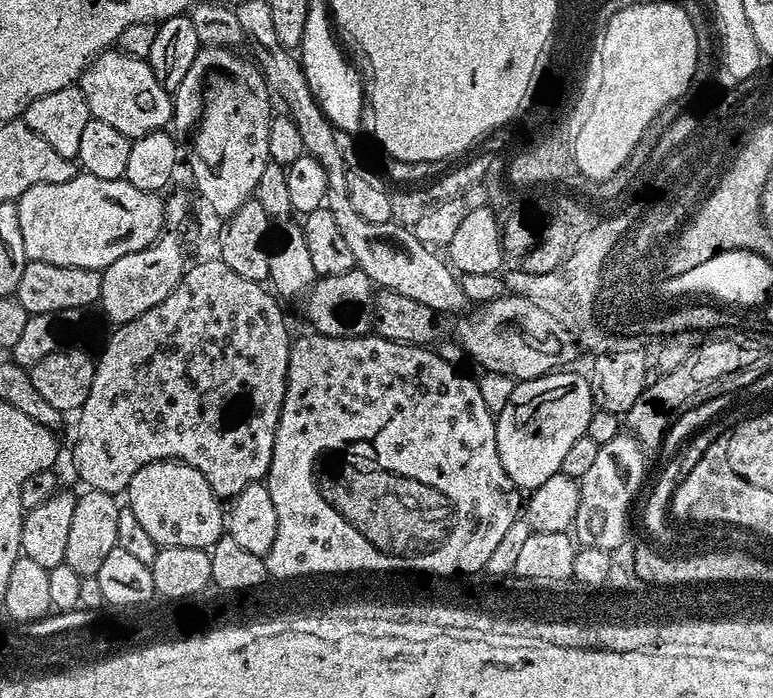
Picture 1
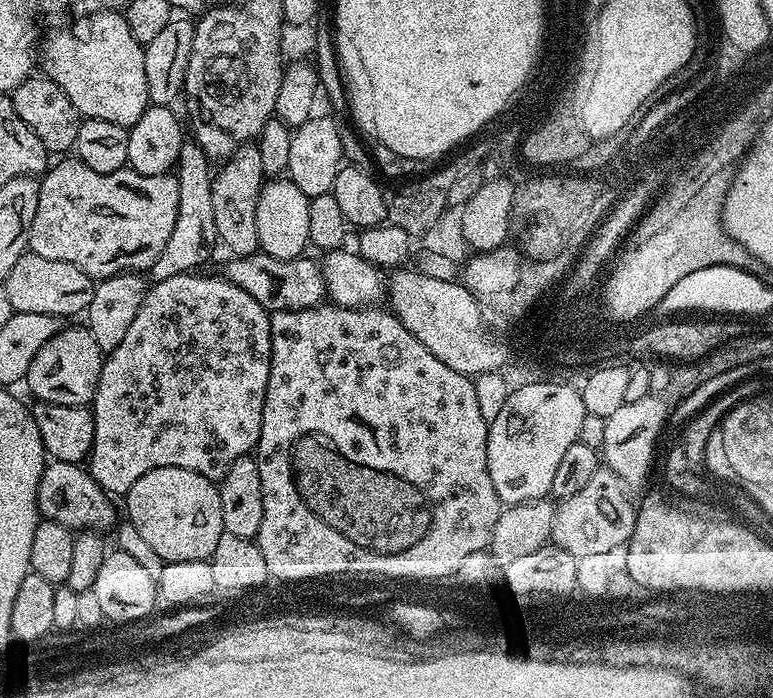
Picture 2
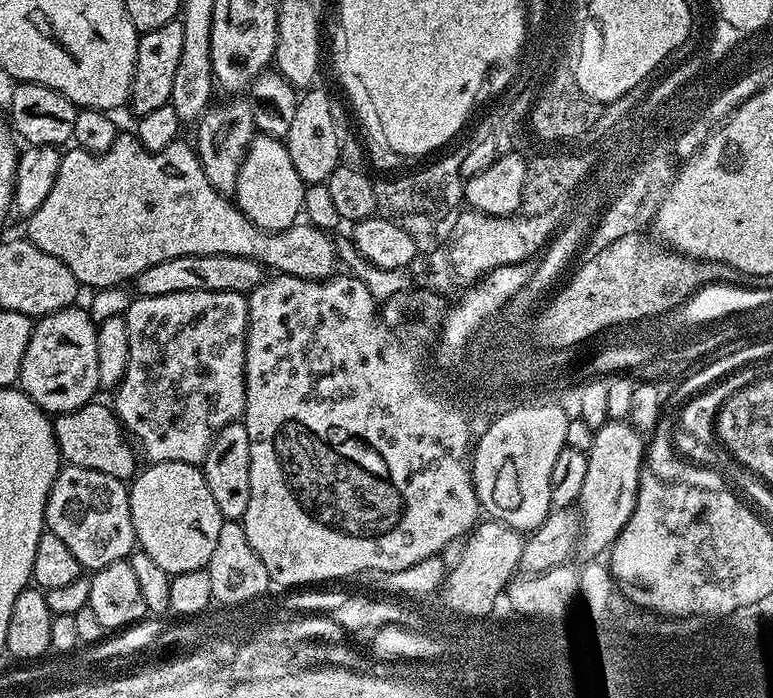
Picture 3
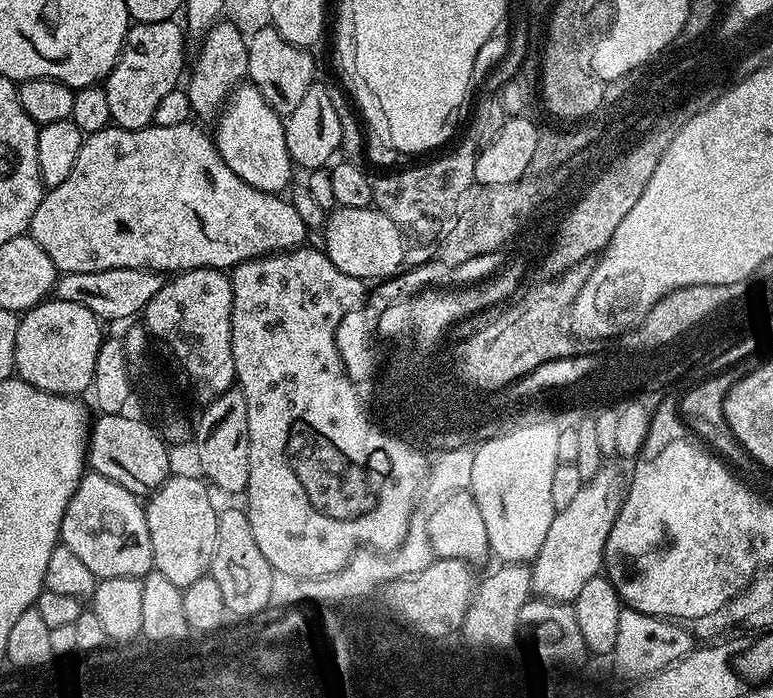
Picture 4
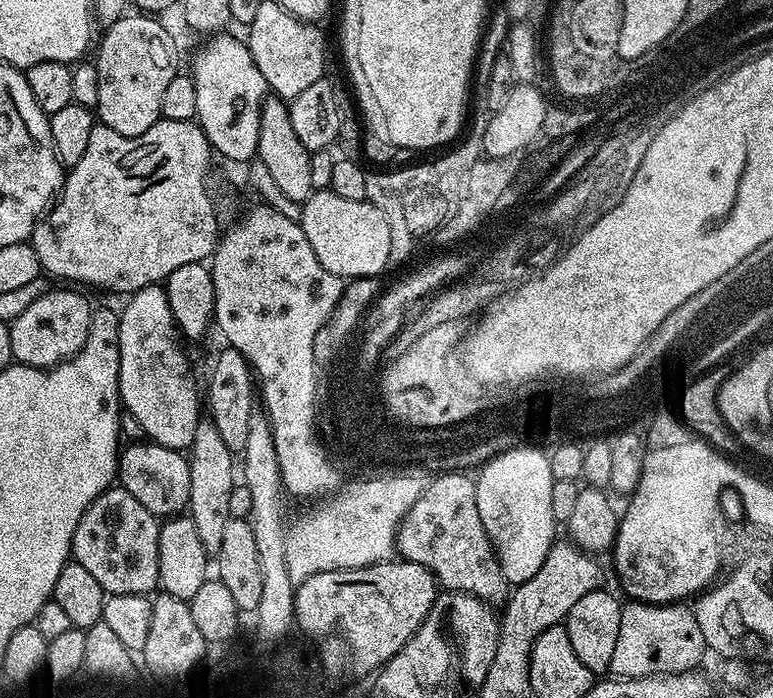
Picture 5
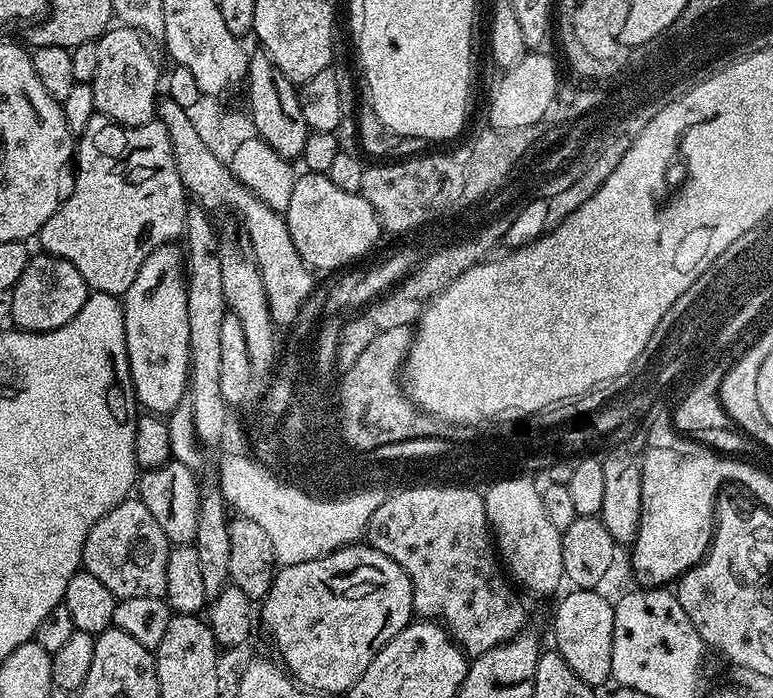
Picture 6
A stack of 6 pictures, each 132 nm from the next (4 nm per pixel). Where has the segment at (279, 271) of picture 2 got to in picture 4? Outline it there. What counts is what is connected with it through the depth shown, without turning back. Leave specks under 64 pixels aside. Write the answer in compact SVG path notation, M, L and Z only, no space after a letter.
M115 268L114 270L86 270L85 272L65 272L57 275L54 289L55 299L66 302L78 302L78 306L86 306L90 314L97 316L101 322L108 320L128 320L131 316L139 317L144 308L162 290L165 277L158 272L151 272L148 268Z

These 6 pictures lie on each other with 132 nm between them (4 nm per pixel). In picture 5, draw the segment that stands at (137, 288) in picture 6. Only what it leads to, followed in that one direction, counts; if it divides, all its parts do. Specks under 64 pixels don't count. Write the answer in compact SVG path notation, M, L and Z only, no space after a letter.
M151 284L139 288L127 297L128 305L119 309L120 325L118 326L119 358L119 392L123 409L142 426L145 437L155 444L166 446L176 451L191 449L194 431L202 419L202 406L198 404L196 382L188 362L188 356L180 345L182 333L174 322L170 312L170 302L160 284Z

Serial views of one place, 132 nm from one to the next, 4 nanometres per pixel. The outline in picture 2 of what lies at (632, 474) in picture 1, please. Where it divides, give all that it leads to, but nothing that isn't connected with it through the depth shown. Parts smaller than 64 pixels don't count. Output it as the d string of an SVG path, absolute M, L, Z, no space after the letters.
M606 466L601 467L578 494L570 494L570 498L556 504L551 543L574 557L623 549L632 536L636 521L636 508L624 491L624 481Z

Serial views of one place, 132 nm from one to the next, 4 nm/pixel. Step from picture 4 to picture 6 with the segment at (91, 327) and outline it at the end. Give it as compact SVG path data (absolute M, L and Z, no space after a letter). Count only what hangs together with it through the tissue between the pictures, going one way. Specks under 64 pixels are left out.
M33 255L29 259L26 270L22 270L22 278L18 278L12 288L10 320L11 323L16 323L13 325L17 329L26 332L53 332L66 326L66 322L70 322L70 318L74 318L78 310L82 310L90 289L82 274L78 274L78 270L70 266L70 262L57 256L39 255Z

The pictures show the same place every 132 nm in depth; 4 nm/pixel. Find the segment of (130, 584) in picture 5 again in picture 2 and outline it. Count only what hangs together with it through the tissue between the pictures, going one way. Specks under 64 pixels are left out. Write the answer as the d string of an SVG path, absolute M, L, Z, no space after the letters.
M57 460L45 463L44 473L38 482L36 499L39 515L44 520L52 520L73 530L100 530L96 528L108 527L111 529L117 523L116 508L111 502L113 503L109 493L103 492L98 482L94 482L87 467Z

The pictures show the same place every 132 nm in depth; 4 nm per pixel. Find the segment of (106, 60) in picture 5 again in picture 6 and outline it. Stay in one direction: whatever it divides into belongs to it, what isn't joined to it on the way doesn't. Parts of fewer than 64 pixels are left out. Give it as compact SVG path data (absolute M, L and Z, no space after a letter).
M112 26L95 43L98 46L98 67L94 70L91 85L97 113L126 128L150 123L156 116L156 91L162 88L162 72L160 76L160 68L151 50L144 45L145 37L134 28Z

